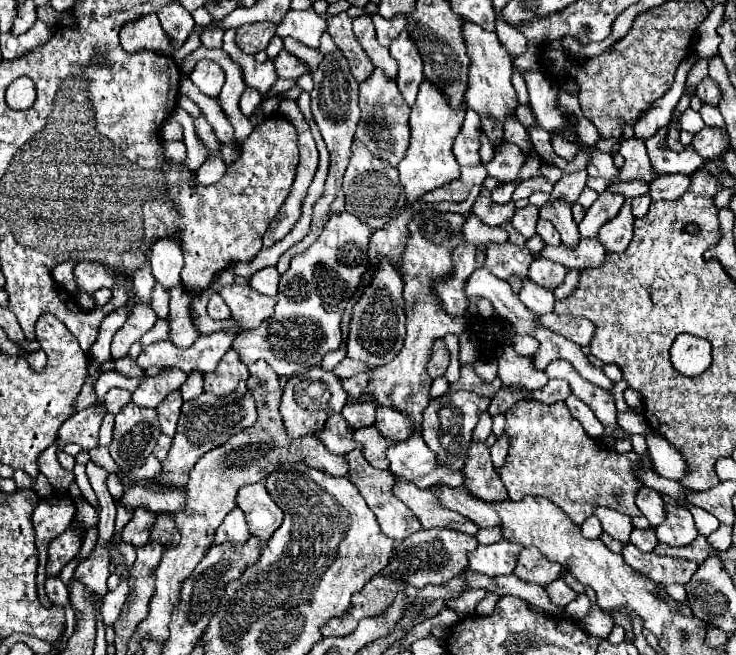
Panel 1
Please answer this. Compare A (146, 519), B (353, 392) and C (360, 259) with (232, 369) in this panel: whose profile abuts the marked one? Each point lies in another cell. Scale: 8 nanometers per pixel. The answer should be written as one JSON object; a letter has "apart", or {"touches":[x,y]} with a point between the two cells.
{"A":"apart","B":"apart","C":{"touches":[239,356]}}

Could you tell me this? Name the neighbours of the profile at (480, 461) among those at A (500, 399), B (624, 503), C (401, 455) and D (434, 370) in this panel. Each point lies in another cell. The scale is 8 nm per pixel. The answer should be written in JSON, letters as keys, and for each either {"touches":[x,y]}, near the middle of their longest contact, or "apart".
{"A":"apart","B":{"touches":[503,484]},"C":{"touches":[464,478]},"D":"apart"}

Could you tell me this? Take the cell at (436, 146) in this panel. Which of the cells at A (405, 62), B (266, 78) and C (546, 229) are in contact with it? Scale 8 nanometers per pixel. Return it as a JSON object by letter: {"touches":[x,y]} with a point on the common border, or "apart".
{"A":{"touches":[417,92]},"B":"apart","C":"apart"}

